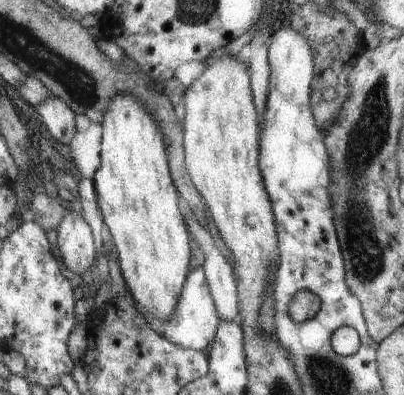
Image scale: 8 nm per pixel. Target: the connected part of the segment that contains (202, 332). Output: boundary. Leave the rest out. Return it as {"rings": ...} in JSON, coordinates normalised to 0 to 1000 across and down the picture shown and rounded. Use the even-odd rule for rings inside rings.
{"rings":[[[502,678],[470,686],[446,747],[436,790],[418,810],[401,810],[401,843],[396,846],[426,871],[483,889],[505,886],[515,873],[527,871],[535,833],[542,833],[540,818],[545,818],[545,808],[540,808],[542,787],[535,787],[537,777],[530,777],[532,765],[522,737],[515,737],[517,716],[510,716],[512,704],[505,701],[505,686]]]}

